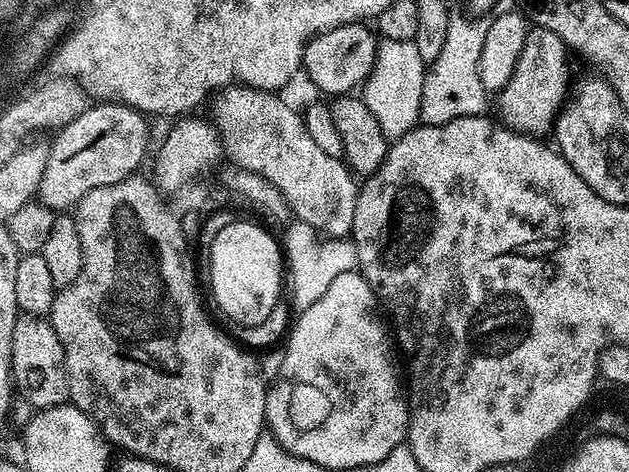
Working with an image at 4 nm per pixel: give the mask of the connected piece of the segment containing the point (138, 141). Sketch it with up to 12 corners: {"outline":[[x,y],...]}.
{"outline":[[88,106],[50,140],[37,199],[56,213],[134,176],[148,120]]}

